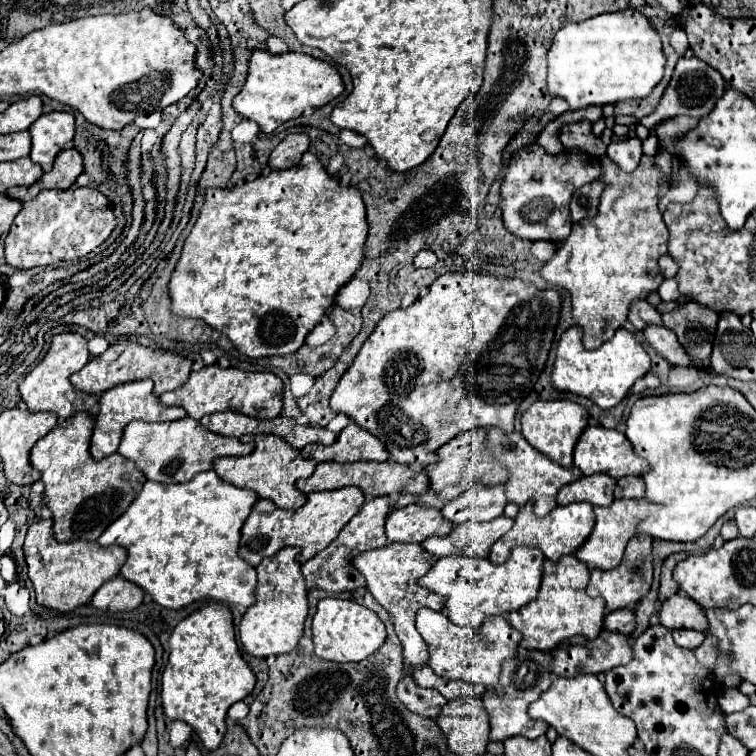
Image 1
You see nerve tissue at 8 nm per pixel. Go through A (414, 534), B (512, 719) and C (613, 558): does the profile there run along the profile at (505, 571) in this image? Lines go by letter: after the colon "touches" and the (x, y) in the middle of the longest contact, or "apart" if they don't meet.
A: apart
B: apart
C: apart

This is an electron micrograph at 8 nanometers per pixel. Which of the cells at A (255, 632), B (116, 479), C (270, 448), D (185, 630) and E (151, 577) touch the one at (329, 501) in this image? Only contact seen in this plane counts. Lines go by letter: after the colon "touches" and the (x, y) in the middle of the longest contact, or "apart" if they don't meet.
A: touches (280, 549)
B: apart
C: touches (282, 507)
D: apart
E: touches (240, 536)

